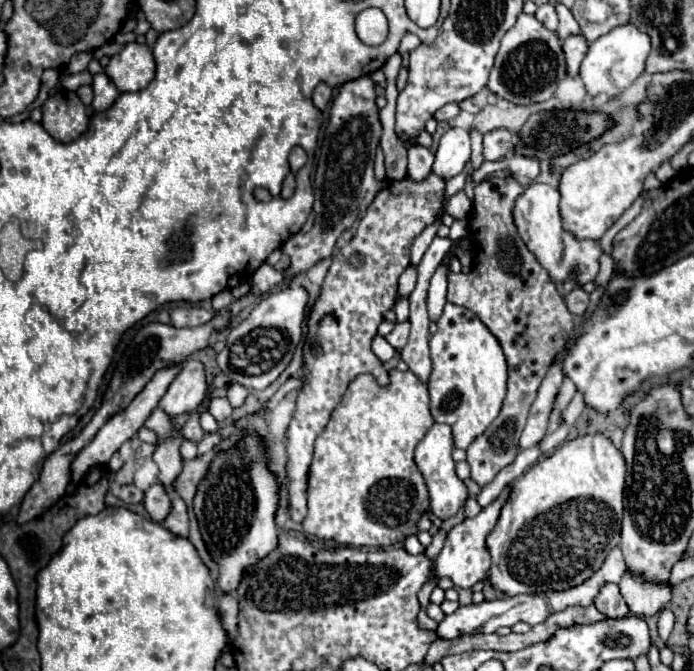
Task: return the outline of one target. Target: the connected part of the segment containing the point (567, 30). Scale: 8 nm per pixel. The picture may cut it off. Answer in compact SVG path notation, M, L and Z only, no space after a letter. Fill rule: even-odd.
M556 4L556 12L558 12L558 18L560 18L560 24L558 24L558 36L560 36L562 40L566 40L568 36L580 32L580 26L578 26L576 18L572 16L572 12L570 12L564 4Z

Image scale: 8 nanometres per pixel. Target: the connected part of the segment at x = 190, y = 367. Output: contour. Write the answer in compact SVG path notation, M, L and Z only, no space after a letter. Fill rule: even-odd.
M190 358L182 364L178 376L168 386L168 392L162 396L158 406L170 416L178 416L196 410L206 398L206 394L208 394L208 378L204 364L200 360Z

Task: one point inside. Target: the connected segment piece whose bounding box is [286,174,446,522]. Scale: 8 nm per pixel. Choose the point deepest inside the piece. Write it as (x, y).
(362, 283)

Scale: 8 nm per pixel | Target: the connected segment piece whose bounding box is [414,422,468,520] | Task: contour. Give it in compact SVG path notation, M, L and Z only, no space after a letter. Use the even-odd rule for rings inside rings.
M434 424L428 434L424 436L424 440L416 446L416 466L420 468L420 472L424 474L424 480L428 484L428 492L430 492L430 508L432 512L440 518L452 518L458 510L464 508L466 498L468 498L468 488L466 484L456 476L456 462L452 460L452 448L454 448L454 440L452 440L452 430L446 424Z

